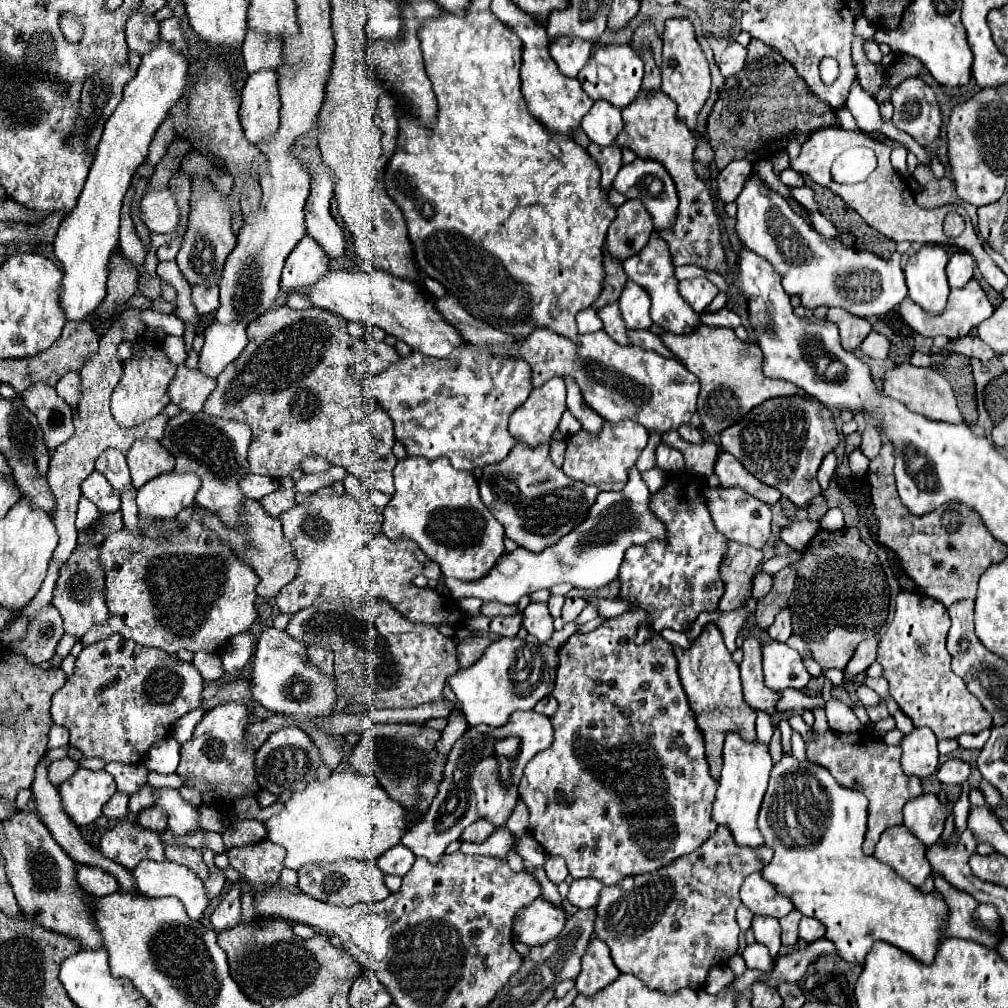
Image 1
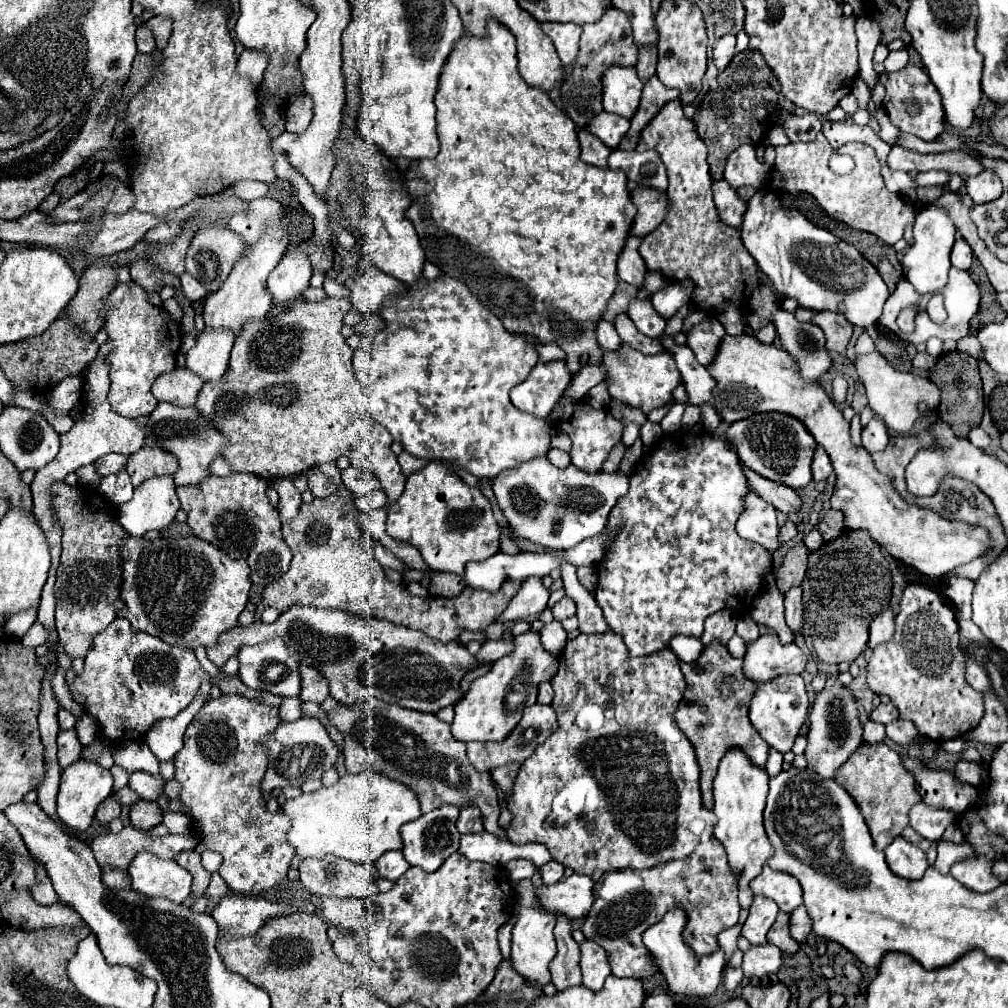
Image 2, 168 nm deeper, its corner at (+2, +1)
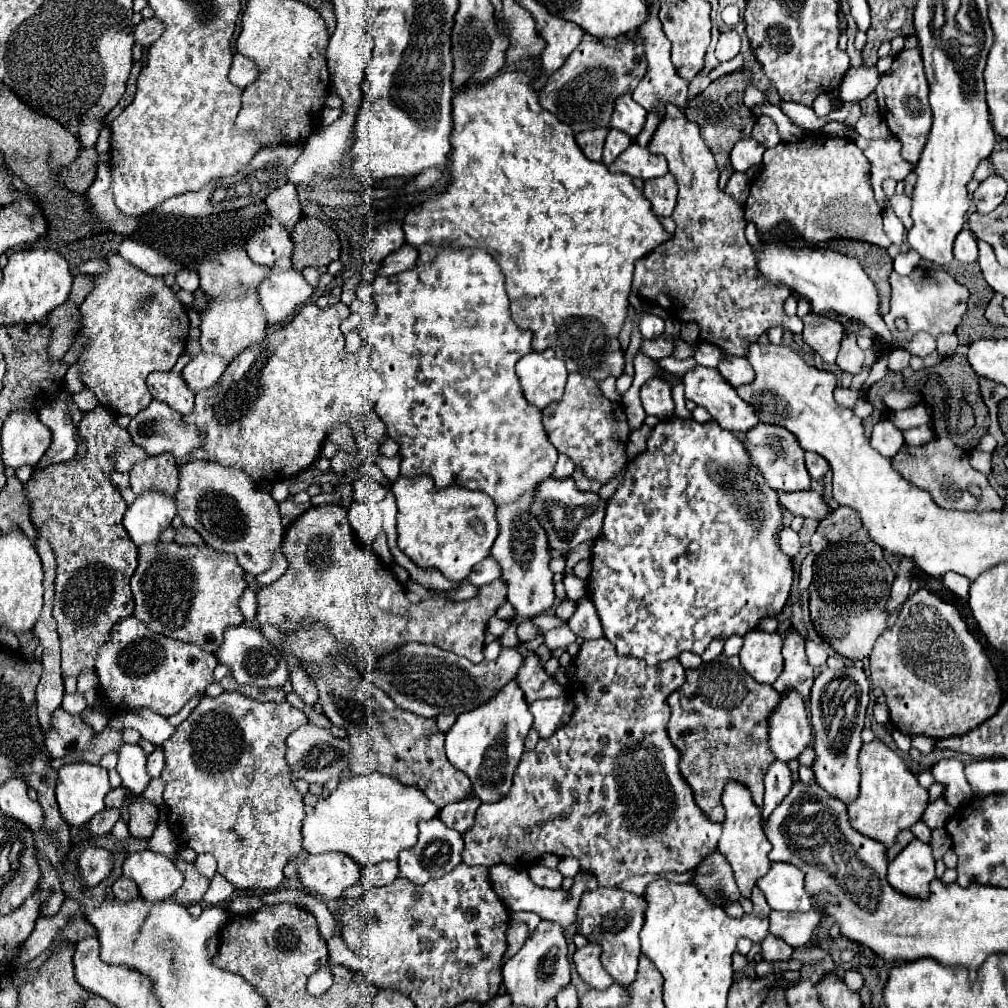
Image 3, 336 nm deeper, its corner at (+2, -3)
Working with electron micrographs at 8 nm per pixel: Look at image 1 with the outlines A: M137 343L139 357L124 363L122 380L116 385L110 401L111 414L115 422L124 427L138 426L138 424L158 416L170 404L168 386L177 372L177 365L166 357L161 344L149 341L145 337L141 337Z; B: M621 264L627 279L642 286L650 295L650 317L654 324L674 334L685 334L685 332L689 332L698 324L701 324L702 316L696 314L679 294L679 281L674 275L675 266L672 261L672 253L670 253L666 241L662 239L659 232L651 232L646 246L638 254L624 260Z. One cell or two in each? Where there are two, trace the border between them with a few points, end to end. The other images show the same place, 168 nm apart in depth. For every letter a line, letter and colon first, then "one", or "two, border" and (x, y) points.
A: one
B: one

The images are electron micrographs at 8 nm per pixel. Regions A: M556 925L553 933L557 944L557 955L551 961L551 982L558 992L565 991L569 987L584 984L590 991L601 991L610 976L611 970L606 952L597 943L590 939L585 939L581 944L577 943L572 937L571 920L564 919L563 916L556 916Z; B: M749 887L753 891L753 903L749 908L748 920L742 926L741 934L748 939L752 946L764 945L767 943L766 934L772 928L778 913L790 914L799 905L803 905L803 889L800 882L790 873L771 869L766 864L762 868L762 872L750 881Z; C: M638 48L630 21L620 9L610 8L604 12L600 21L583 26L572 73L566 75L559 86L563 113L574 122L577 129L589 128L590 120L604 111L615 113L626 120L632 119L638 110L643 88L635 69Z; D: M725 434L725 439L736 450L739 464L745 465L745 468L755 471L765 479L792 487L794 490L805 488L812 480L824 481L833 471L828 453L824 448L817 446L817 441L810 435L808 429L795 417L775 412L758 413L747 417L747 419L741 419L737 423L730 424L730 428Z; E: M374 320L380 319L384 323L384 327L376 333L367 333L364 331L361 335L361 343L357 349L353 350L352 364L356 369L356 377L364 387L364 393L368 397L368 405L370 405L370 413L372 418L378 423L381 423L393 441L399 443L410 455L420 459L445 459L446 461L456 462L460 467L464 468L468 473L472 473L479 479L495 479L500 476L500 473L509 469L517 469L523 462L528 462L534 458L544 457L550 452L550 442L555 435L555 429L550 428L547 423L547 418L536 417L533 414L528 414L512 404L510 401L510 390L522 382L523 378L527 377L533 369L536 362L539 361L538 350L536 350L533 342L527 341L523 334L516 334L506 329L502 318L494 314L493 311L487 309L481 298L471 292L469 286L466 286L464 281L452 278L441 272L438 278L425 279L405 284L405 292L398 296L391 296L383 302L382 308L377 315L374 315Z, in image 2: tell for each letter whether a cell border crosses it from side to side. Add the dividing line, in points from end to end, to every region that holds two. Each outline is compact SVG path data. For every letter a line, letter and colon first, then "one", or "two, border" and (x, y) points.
A: two, border (579, 944), (578, 960), (583, 983)
B: two, border (753, 896), (760, 893), (763, 896), (769, 897), (778, 907), (779, 911)
C: two, border (634, 68), (629, 65), (613, 65), (604, 73), (604, 88), (601, 97), (604, 110)
D: two, border (817, 446), (813, 450), (810, 462), (811, 477), (813, 479)
E: one

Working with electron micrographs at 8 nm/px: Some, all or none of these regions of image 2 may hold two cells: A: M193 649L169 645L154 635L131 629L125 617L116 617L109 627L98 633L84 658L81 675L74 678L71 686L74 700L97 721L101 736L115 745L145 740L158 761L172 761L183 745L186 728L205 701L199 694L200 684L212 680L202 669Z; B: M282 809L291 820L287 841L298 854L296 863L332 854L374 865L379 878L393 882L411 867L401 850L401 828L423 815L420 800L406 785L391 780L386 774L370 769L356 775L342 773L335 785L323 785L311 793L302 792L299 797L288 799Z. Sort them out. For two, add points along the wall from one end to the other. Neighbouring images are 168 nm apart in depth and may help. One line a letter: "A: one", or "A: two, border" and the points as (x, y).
A: two, border (198, 694), (175, 716), (158, 720), (143, 735), (143, 739)
B: two, border (400, 850), (387, 851), (374, 865)

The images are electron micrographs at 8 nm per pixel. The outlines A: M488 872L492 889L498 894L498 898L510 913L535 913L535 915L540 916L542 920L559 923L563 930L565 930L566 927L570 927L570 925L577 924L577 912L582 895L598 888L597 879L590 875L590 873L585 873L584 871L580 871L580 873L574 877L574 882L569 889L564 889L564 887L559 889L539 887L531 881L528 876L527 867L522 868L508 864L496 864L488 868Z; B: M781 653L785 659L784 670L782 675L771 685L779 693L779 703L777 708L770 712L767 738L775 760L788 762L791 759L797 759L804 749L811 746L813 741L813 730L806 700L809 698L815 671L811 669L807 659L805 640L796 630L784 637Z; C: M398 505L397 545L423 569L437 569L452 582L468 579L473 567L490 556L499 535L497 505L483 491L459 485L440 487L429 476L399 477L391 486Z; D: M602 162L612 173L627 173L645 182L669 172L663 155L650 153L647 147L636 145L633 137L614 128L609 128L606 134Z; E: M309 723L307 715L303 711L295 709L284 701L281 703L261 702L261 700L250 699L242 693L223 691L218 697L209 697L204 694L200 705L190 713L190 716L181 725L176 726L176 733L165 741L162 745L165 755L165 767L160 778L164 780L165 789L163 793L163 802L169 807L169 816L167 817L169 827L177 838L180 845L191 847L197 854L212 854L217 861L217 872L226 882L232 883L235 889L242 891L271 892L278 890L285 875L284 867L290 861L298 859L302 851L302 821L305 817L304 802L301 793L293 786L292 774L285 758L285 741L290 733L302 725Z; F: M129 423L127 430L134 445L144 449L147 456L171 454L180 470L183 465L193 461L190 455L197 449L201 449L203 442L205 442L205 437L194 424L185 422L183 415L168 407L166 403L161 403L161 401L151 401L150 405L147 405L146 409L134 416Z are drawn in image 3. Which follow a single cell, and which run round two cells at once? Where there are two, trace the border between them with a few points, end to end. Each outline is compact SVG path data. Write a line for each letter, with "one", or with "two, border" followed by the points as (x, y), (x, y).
A: one
B: two, border (779, 693), (794, 689), (805, 701)
C: one
D: two, border (632, 141), (620, 154), (607, 165)
E: one
F: one

